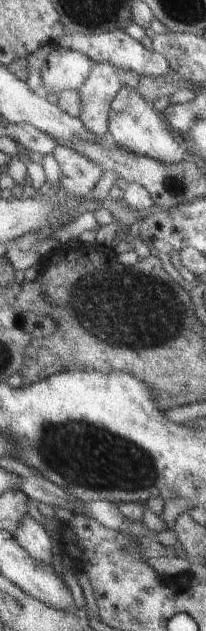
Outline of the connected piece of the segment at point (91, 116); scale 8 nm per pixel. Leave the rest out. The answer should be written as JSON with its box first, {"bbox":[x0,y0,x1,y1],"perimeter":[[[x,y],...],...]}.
{"bbox":[77,63,124,136],"perimeter":[[[95,63],[85,83],[77,90],[81,99],[79,118],[85,129],[97,135],[109,136],[109,111],[113,97],[124,85],[122,73],[111,63]]]}

